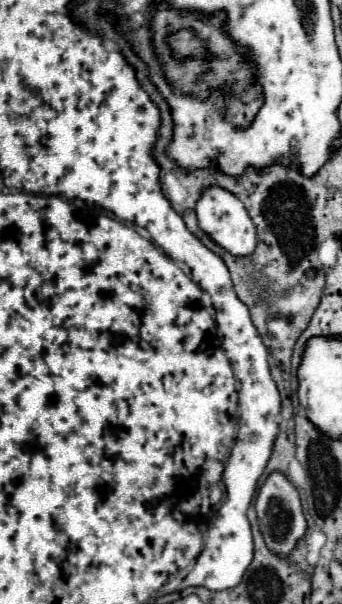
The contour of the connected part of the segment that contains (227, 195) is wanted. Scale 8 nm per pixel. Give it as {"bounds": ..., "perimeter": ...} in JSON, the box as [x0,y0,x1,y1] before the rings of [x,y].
{"bounds":[196,186,256,256],"perimeter":[[[212,186],[202,194],[202,198],[196,204],[198,214],[198,226],[210,236],[212,242],[228,250],[232,256],[250,256],[256,248],[256,228],[254,222],[248,218],[248,212],[244,210],[244,204],[236,196],[220,187]]]}

